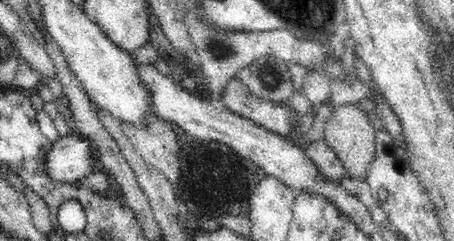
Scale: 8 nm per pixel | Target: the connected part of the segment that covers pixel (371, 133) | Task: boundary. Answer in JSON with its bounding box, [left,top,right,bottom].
[323,103,375,181]

